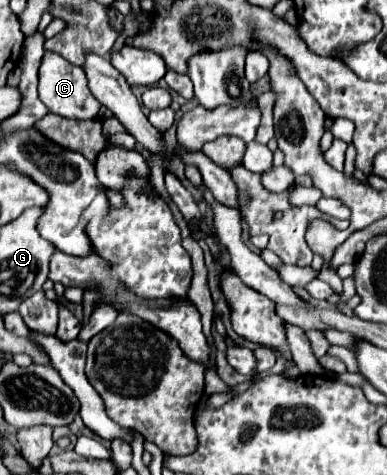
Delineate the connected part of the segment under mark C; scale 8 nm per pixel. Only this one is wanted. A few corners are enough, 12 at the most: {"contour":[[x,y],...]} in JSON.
{"contour":[[55,52],[39,68],[39,98],[63,118],[91,120],[87,76]]}

